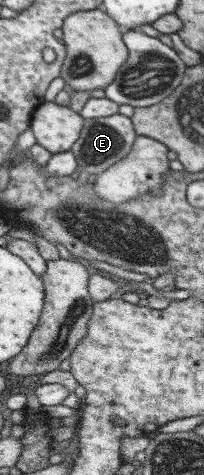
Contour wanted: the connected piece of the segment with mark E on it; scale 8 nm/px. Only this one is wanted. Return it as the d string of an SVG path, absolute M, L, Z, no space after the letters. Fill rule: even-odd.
M118 113L108 117L83 119L83 126L78 139L69 150L74 155L76 165L82 171L84 170L89 174L97 176L110 165L114 165L118 160L122 160L122 157L126 157L136 136L131 119Z

